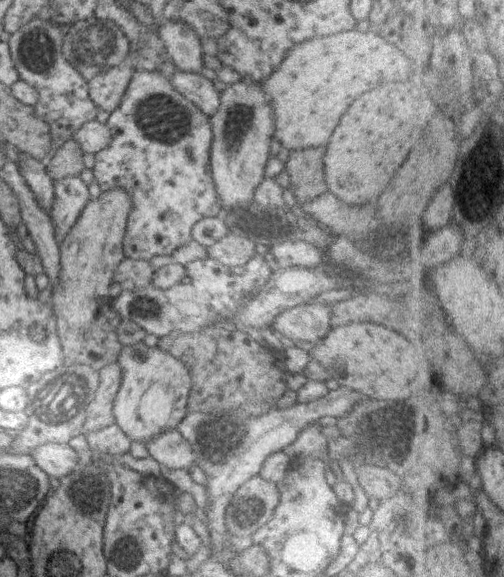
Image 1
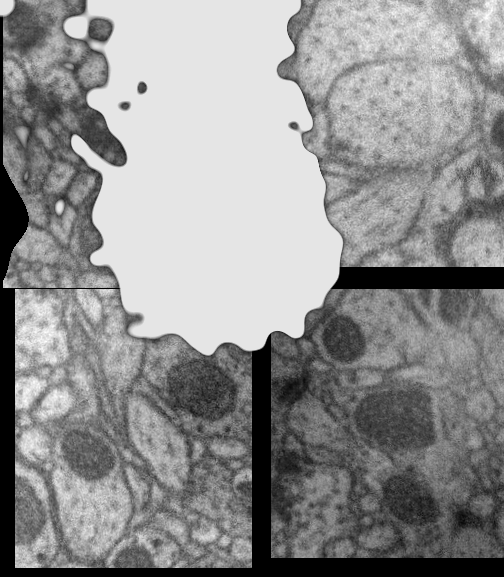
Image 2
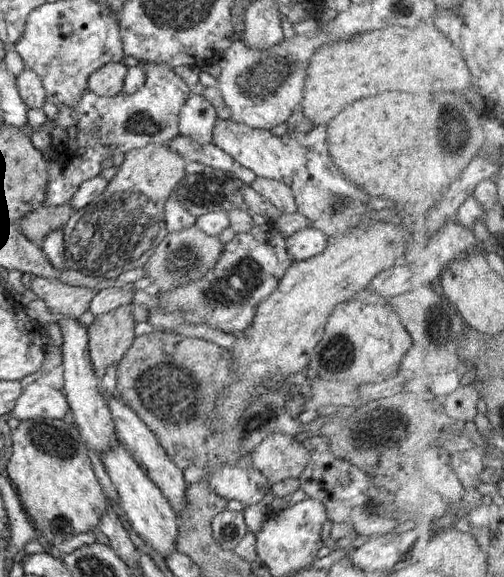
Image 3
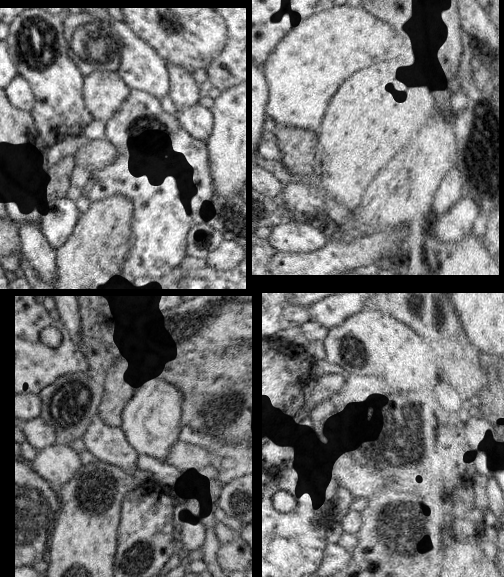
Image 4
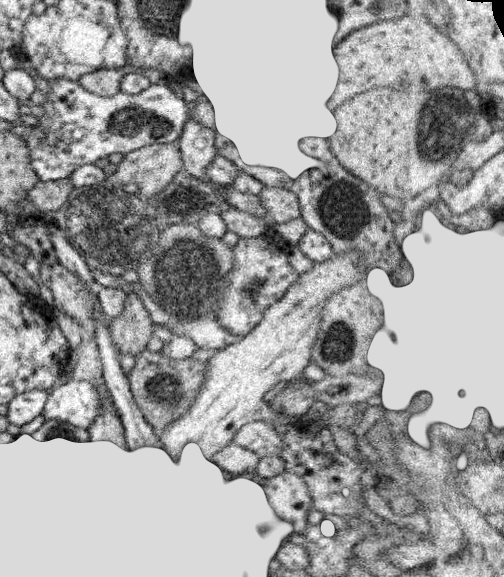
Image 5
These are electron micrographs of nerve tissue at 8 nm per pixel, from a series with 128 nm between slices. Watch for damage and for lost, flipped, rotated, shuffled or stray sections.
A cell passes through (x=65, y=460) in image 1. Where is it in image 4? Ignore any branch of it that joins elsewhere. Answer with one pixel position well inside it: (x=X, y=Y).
(x=59, y=464)

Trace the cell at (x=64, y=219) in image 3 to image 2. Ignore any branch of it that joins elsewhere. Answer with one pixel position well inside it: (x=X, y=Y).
(x=35, y=207)

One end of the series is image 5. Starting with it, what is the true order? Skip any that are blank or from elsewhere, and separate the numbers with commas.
5, 3, 2, 4, 1

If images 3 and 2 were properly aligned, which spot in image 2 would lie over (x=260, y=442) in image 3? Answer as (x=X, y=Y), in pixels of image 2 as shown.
(x=280, y=408)

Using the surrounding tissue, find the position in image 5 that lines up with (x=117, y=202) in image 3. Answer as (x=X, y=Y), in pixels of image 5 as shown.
(x=109, y=192)

